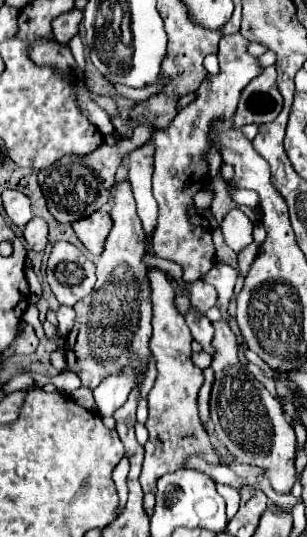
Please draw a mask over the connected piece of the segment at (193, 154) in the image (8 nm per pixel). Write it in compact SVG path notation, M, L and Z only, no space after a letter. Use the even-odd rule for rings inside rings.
M241 34L225 36L219 42L219 66L221 74L207 76L197 90L197 100L185 106L169 124L167 130L155 132L155 172L153 172L153 196L159 204L159 224L153 234L153 250L157 256L173 260L183 266L183 282L193 284L201 280L205 270L215 264L215 248L211 230L195 226L189 218L193 196L205 190L209 180L207 152L211 146L211 122L215 118L231 118L235 114L241 90L261 72L257 58L247 54L247 40Z

